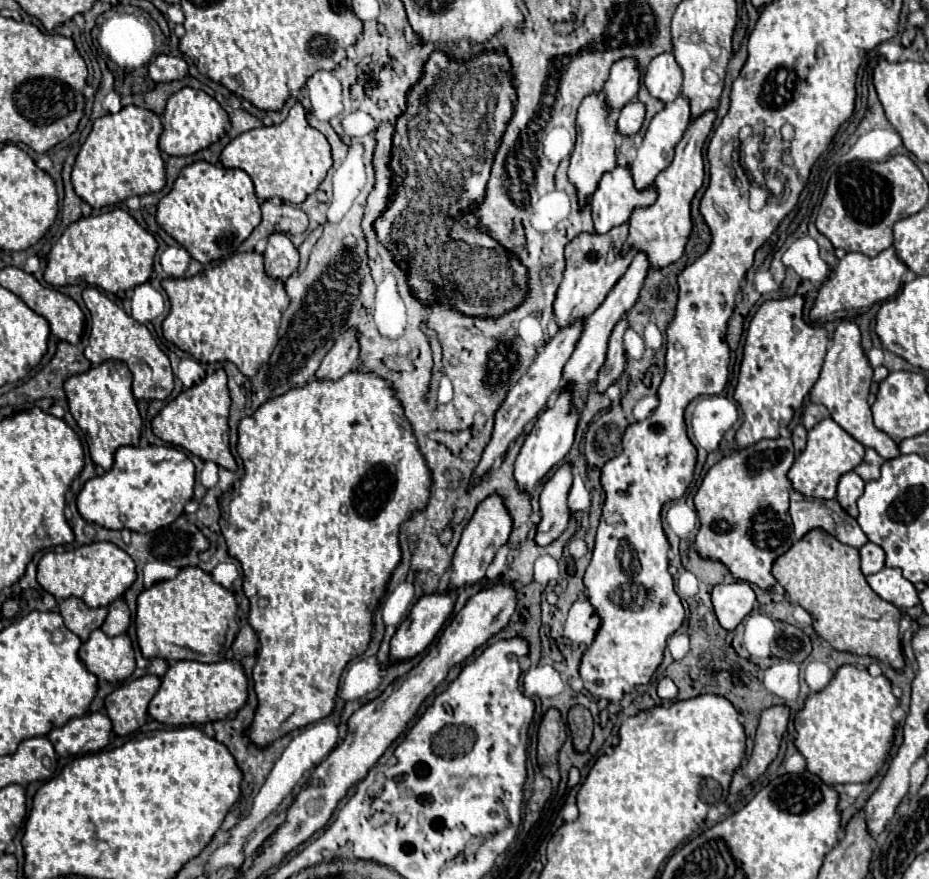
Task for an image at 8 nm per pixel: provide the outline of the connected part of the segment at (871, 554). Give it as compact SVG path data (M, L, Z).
M872 542L864 544L860 548L860 556L862 556L862 574L864 576L876 574L876 572L880 572L886 566L884 564L886 554L884 554L884 550L878 544L872 544Z

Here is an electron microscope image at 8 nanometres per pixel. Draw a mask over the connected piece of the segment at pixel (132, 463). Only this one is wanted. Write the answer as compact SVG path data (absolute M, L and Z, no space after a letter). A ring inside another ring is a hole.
M157 445L146 446L146 448L122 446L116 452L112 470L108 470L104 476L90 478L84 484L82 492L78 494L76 504L78 504L78 512L88 522L96 522L96 524L100 524L104 528L112 528L112 530L128 528L132 532L146 534L146 532L154 532L162 526L172 524L184 512L184 504L192 498L192 492L194 492L194 464L182 450Z

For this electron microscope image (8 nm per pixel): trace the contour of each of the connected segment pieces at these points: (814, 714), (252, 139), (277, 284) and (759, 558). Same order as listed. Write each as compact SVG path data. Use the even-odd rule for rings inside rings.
M842 666L838 668L832 682L816 694L810 694L804 708L796 714L794 726L796 726L796 748L800 754L808 760L808 770L816 776L820 776L826 784L848 784L848 782L870 782L880 762L886 758L896 722L892 718L892 710L898 706L898 698L892 694L892 684L886 676L870 676L866 668L856 666Z
M300 102L292 106L288 118L282 124L254 128L234 138L222 150L220 160L226 168L240 168L252 178L258 200L280 198L290 204L304 202L332 168L330 144L322 132L308 124L306 110Z
M258 252L234 254L228 260L202 270L192 278L166 278L162 288L170 298L170 314L166 316L162 330L164 338L176 344L180 350L192 354L200 364L232 362L244 376L254 376L262 364L268 362L272 350L278 344L278 328L284 310L288 308L288 294L282 280L270 278L264 272L264 258Z
M774 438L742 448L708 470L694 496L700 518L700 530L696 534L700 556L720 560L734 578L758 584L764 590L776 582L770 572L772 562L796 542L788 514L788 496L792 490L788 470L794 458L792 440Z

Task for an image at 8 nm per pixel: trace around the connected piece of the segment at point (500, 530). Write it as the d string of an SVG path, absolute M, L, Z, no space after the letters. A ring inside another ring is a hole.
M488 496L478 506L470 524L462 532L462 540L460 540L456 554L454 554L454 560L452 560L452 574L450 574L448 588L458 590L462 586L474 586L476 582L480 582L486 574L488 564L494 560L496 552L500 550L500 546L504 546L508 542L510 530L512 530L512 518L510 518L508 510L504 508L502 498L500 496Z

